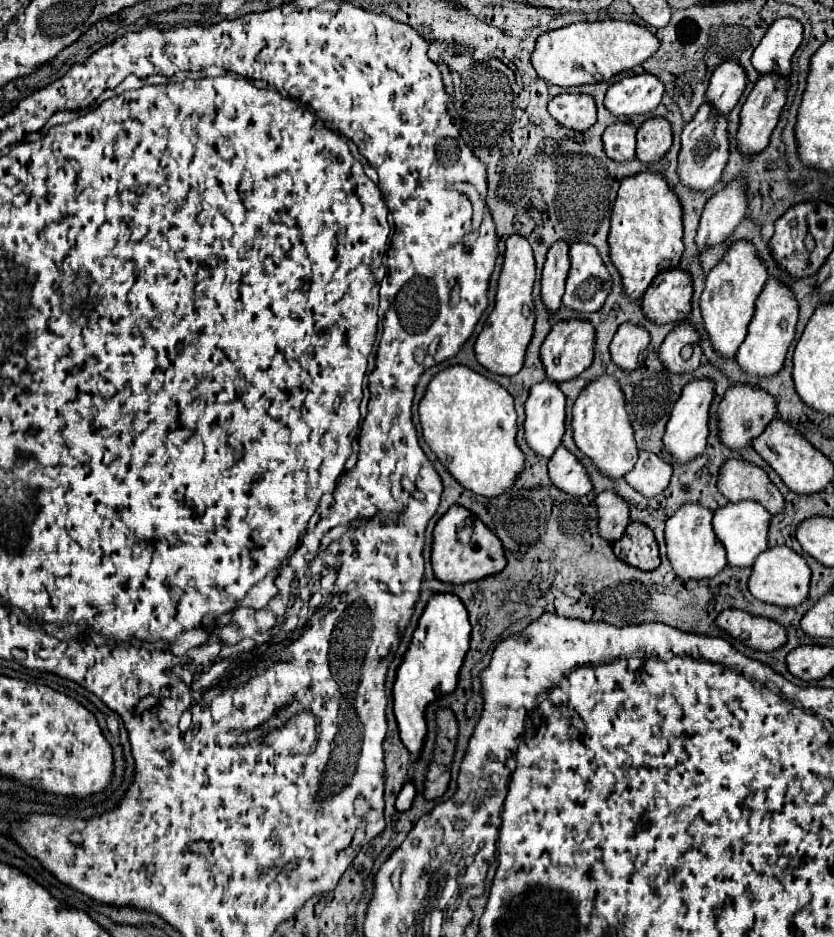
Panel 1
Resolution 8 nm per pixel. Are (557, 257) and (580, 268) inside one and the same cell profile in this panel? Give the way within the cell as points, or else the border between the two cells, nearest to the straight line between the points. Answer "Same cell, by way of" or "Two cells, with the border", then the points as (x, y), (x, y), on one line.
Two cells, with the border (562, 304), (562, 296), (565, 290), (568, 270), (570, 267), (570, 261), (568, 256), (570, 243)

